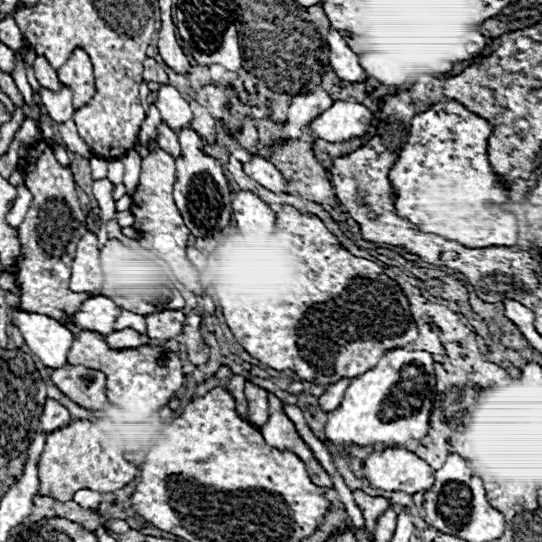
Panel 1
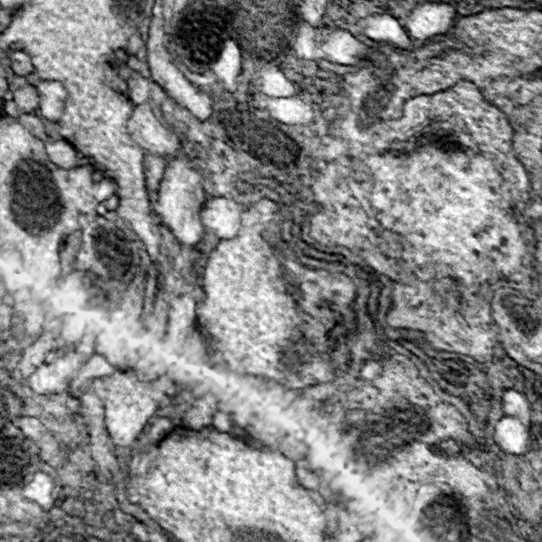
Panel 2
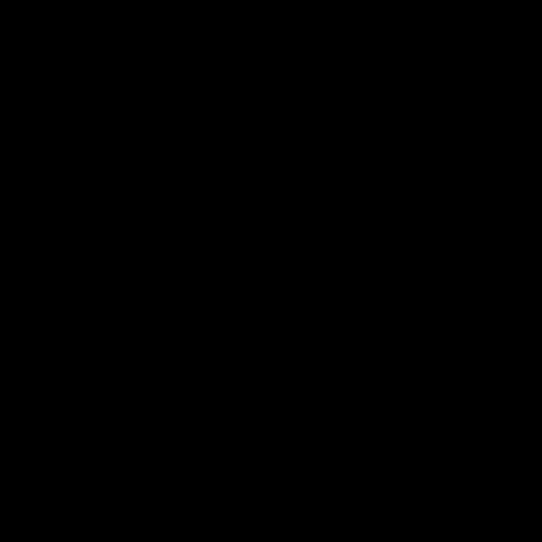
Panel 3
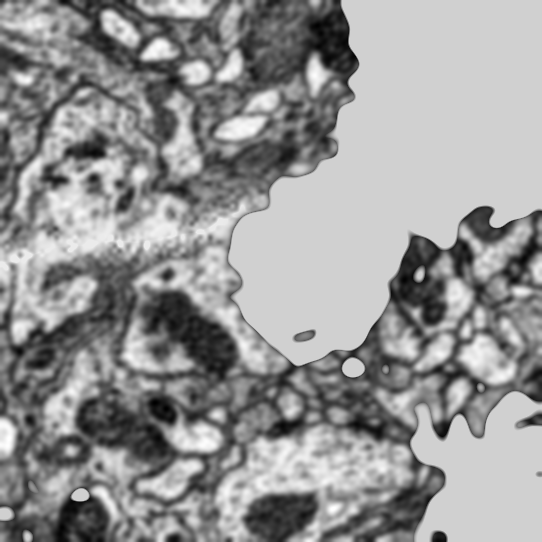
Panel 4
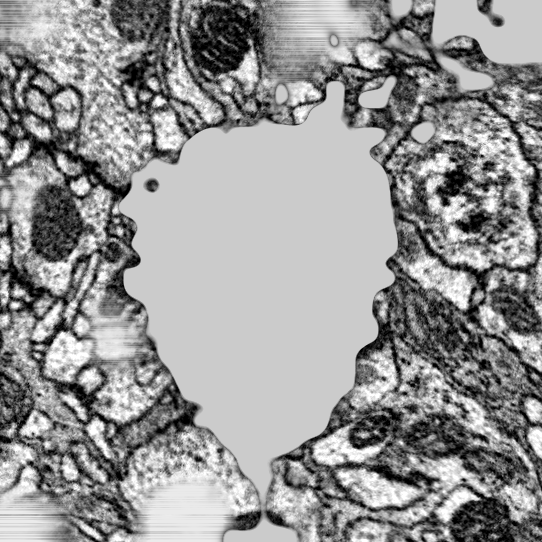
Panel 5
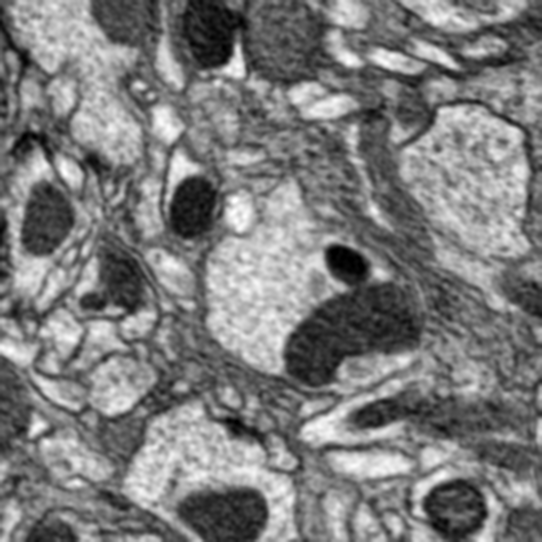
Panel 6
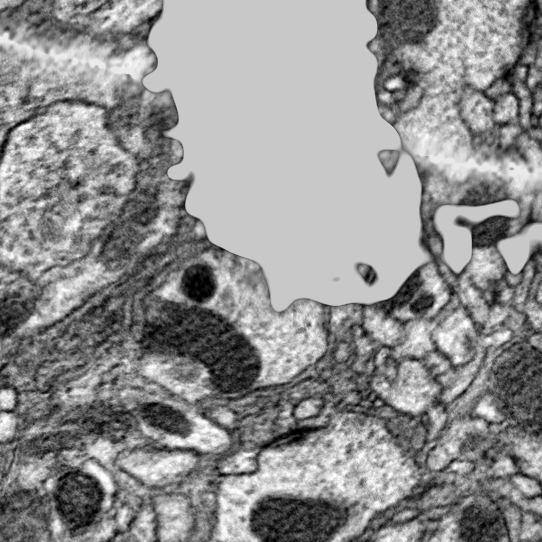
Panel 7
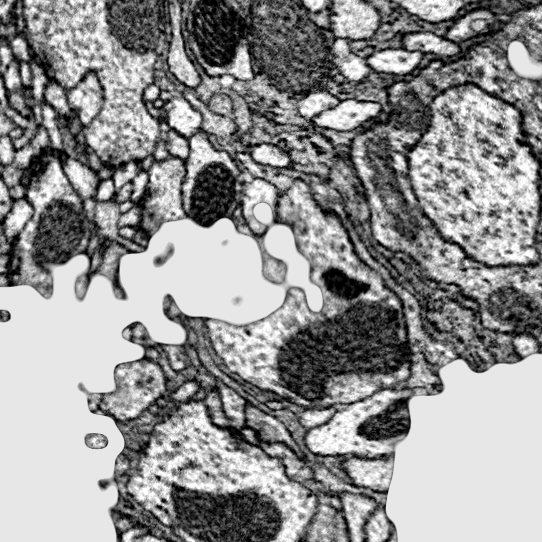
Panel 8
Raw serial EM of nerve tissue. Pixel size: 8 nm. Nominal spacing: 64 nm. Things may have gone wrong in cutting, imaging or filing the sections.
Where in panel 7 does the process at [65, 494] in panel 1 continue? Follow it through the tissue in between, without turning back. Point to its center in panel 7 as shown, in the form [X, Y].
[449, 448]

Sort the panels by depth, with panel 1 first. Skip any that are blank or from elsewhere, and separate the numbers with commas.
1, 8, 6, 7, 5, 4, 2

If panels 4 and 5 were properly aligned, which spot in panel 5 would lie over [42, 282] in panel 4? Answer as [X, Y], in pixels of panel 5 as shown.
[463, 291]

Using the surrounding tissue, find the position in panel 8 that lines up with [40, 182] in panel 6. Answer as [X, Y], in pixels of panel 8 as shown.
[53, 195]

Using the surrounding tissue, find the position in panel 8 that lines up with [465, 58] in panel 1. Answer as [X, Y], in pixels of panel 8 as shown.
[479, 37]

